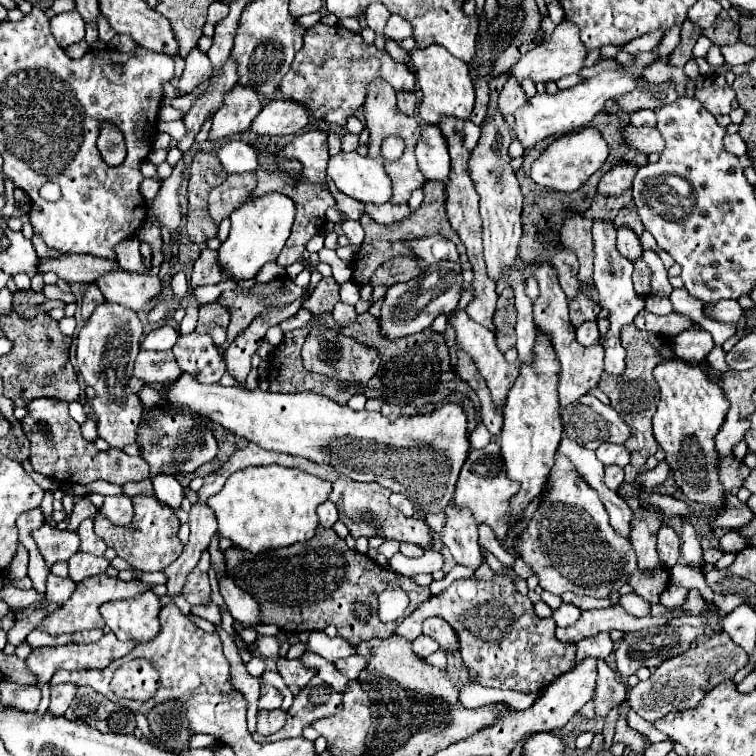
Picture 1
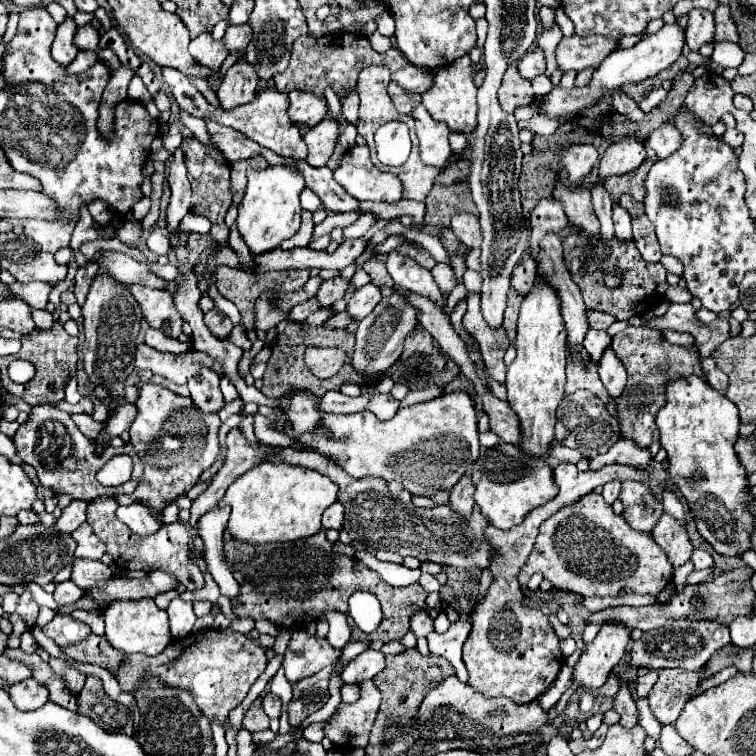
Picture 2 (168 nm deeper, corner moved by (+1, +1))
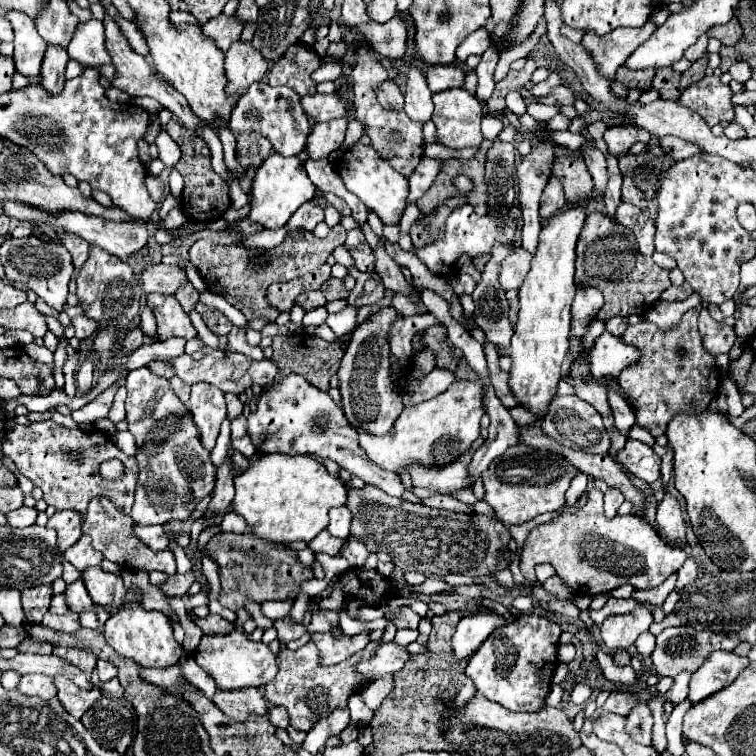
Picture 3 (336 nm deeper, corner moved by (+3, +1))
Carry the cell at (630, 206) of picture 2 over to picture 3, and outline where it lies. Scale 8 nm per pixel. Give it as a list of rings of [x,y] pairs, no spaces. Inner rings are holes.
[[[623,178],[623,202],[629,202],[629,204],[635,204],[639,208],[645,208],[645,196],[643,192],[633,184],[631,178]]]

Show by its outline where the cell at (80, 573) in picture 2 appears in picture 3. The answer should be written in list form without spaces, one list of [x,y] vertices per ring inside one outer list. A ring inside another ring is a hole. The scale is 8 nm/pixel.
[[[99,566],[97,568],[87,568],[83,572],[83,582],[87,586],[89,596],[93,598],[95,604],[99,606],[123,606],[125,602],[125,586],[121,584],[119,574],[109,574],[103,572]]]

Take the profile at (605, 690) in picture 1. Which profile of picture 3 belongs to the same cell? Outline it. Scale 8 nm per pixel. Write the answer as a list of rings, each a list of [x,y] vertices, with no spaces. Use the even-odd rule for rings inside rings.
[[[639,704],[639,708],[633,708],[633,712],[627,716],[627,728],[629,728],[629,736],[633,736],[635,742],[643,746],[651,746],[653,716],[647,704]]]

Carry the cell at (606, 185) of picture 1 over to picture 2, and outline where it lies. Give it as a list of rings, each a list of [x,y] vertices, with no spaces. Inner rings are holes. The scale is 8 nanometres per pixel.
[[[623,138],[621,142],[609,146],[605,156],[599,160],[599,178],[607,180],[611,176],[623,176],[639,168],[645,158],[645,146],[639,138]]]

